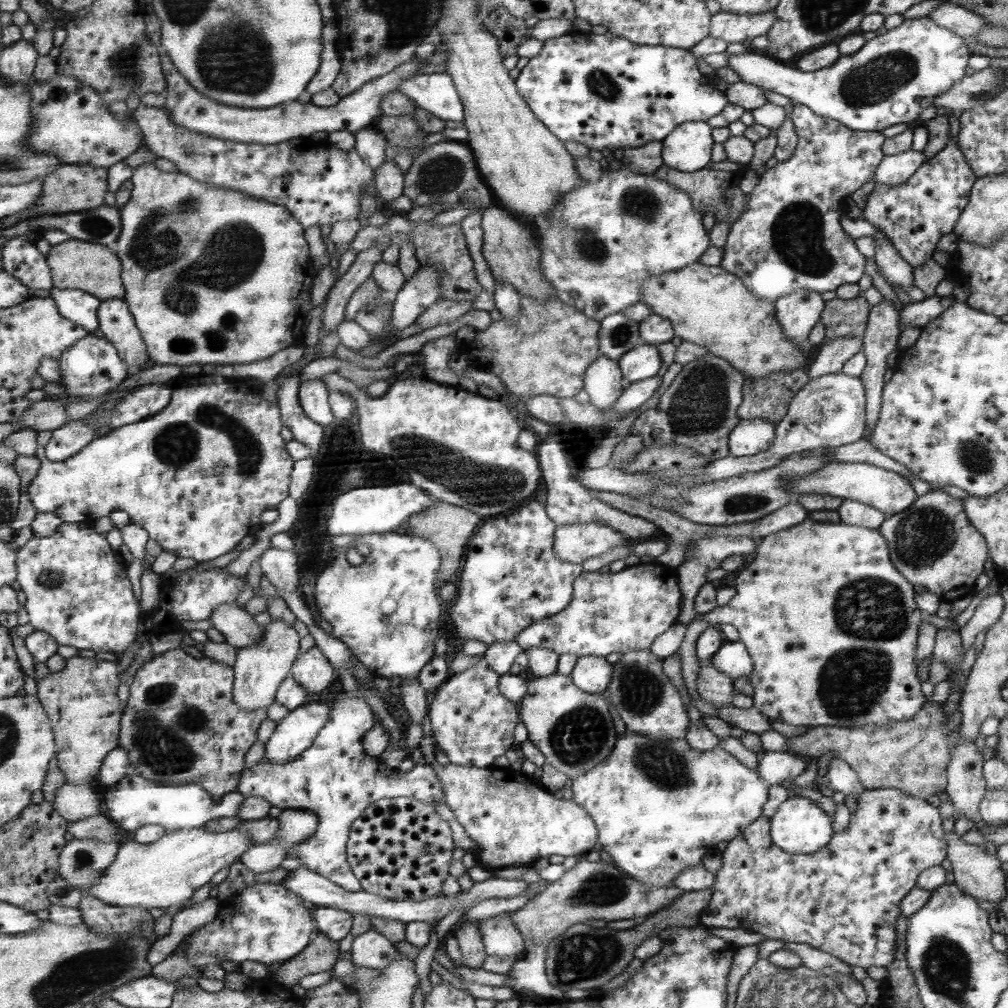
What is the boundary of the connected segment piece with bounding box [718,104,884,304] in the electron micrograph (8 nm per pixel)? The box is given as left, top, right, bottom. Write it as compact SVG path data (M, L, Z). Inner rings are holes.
M795 104L792 107L790 119L794 124L794 131L798 138L793 154L791 154L787 160L777 161L774 167L767 168L765 173L758 177L758 183L749 192L749 204L744 214L730 226L726 243L722 248L723 254L721 260L718 262L718 266L721 269L728 270L733 276L740 278L741 282L744 282L744 285L747 286L753 294L756 294L757 298L760 298L761 301L768 301L773 304L778 299L781 299L781 297L788 296L791 292L801 289L807 289L821 295L822 292L835 291L841 284L857 284L861 276L864 275L864 257L855 248L853 239L847 236L844 230L841 230L838 219L839 214L841 214L839 210L843 208L841 204L843 204L845 194L851 194L853 190L857 190L857 188L861 188L865 182L869 182L869 180L873 178L880 160L884 158L884 137L880 132L856 131L847 128L845 125L842 125L840 121L831 120L829 117L825 116L817 116L812 109L800 104Z

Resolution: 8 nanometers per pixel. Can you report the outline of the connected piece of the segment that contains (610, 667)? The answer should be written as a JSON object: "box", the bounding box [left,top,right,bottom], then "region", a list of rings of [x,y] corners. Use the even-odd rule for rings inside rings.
{"box":[568,655,617,694],"region":[[[589,655],[576,657],[576,663],[568,675],[578,689],[597,694],[608,687],[616,672],[617,666],[605,661],[604,657]]]}

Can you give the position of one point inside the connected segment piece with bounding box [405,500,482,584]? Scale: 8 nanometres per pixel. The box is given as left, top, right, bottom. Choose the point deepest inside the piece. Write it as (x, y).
(448, 526)

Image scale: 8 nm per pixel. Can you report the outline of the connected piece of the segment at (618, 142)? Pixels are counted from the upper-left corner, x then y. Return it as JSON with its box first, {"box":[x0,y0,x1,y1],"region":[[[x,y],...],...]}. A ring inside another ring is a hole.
{"box":[515,30,727,150],"region":[[[573,30],[563,36],[547,39],[542,42],[539,54],[530,58],[521,68],[519,76],[515,78],[517,88],[520,91],[522,98],[528,103],[528,107],[532,113],[553,133],[553,136],[559,137],[561,142],[577,142],[583,144],[587,148],[601,150],[608,148],[611,150],[618,150],[619,148],[637,148],[643,146],[646,142],[662,141],[667,135],[671,134],[673,130],[681,123],[688,123],[691,121],[705,122],[711,116],[719,115],[721,110],[727,106],[723,91],[713,90],[707,84],[707,78],[697,70],[695,66],[695,58],[688,50],[681,50],[681,48],[663,47],[663,46],[649,46],[633,44],[632,41],[625,37],[615,36],[613,33],[606,32],[604,34],[593,34],[591,32],[577,32]]]}

